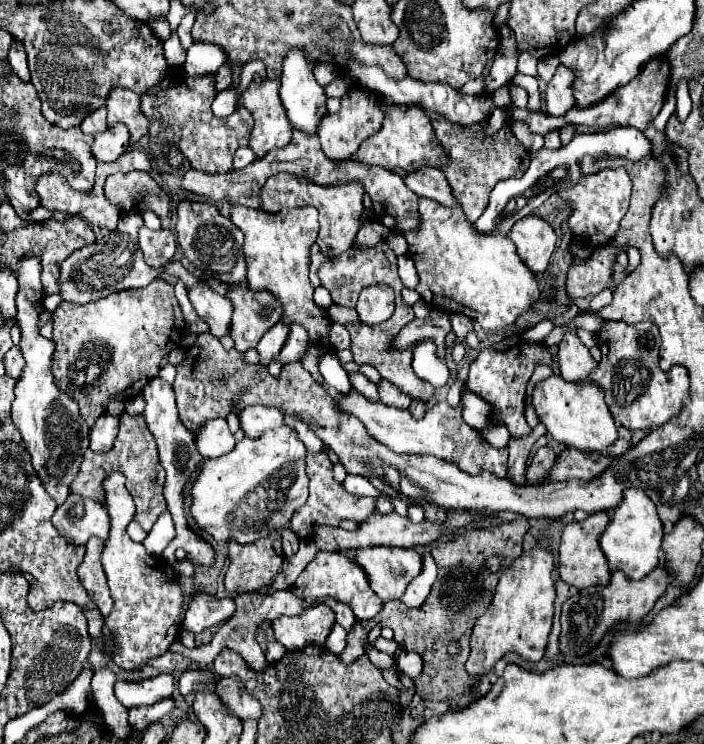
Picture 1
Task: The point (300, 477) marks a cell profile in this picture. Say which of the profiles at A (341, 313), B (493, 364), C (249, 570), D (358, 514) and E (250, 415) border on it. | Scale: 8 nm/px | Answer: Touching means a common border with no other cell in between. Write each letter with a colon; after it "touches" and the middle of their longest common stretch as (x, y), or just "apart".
A: apart
B: apart
C: touches (263, 537)
D: touches (304, 502)
E: touches (264, 432)

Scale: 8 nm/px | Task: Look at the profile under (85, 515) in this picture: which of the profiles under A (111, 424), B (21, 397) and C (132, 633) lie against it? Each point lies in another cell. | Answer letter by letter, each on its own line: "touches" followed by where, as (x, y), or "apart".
A: apart
B: touches (64, 500)
C: touches (109, 522)

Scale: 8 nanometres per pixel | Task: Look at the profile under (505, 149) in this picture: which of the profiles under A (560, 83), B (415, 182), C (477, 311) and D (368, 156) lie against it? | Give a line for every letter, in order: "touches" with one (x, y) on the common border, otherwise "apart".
A: apart
B: touches (451, 188)
C: touches (464, 214)
D: touches (441, 144)

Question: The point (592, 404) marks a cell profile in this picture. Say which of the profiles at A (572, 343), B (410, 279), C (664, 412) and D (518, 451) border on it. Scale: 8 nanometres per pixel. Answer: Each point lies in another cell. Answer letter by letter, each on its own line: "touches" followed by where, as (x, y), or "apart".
A: touches (573, 381)
B: apart
C: touches (604, 400)
D: touches (544, 426)

